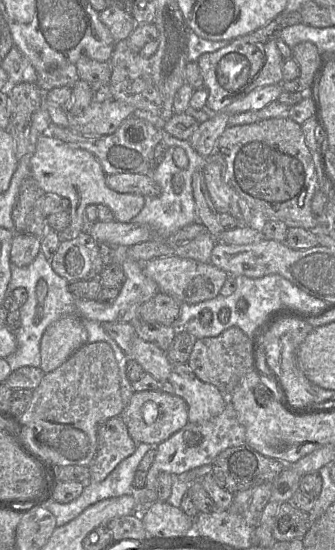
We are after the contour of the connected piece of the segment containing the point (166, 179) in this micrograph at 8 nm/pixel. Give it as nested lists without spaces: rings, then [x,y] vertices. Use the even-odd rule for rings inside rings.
[[[164,134],[163,140],[168,148],[162,161],[151,171],[152,179],[159,185],[161,192],[158,196],[146,196],[141,211],[131,220],[132,223],[148,227],[152,232],[152,238],[166,239],[183,227],[196,223],[197,213],[192,189],[192,176],[195,172],[202,172],[207,164],[207,158],[199,155],[192,147],[189,140],[180,140],[169,134]],[[174,147],[181,147],[189,160],[187,168],[179,168],[173,160]],[[180,174],[183,179],[183,186],[176,188],[172,179],[174,175]]]

